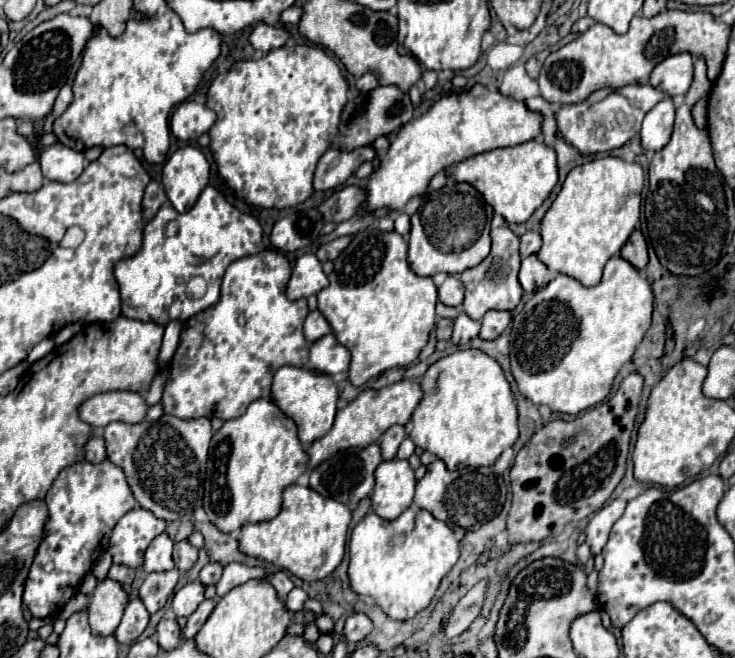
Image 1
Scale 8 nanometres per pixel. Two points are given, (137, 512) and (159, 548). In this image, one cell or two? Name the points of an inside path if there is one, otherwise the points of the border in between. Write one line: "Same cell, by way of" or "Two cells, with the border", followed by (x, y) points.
Two cells, with the border (142, 572), (143, 560), (146, 549), (148, 549), (150, 543), (152, 543), (152, 541), (156, 537), (158, 537), (158, 535), (161, 535), (165, 532)

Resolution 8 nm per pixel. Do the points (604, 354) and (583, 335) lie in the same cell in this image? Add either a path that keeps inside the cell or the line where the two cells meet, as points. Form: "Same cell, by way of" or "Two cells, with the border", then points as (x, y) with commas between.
Same cell, by way of (597, 341)

